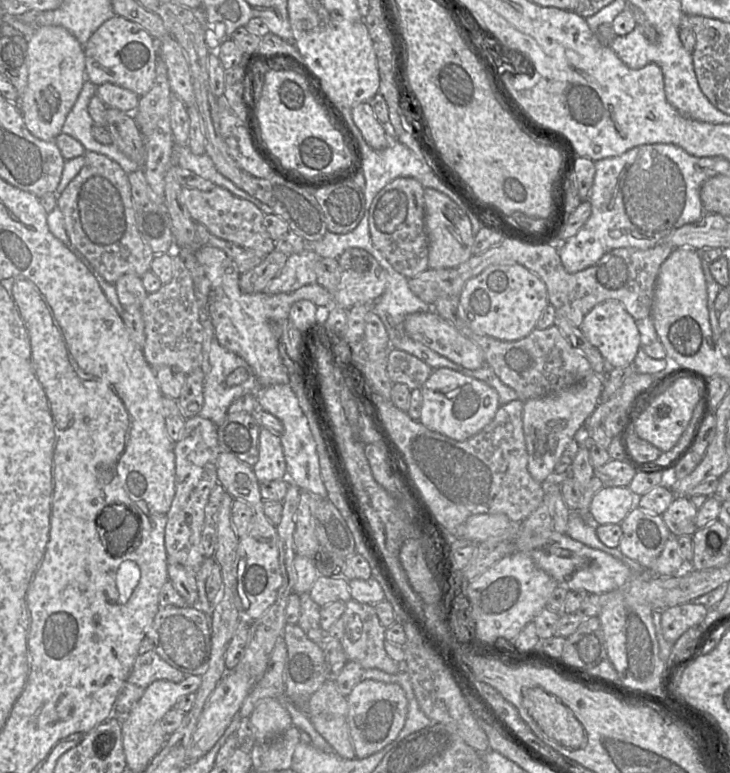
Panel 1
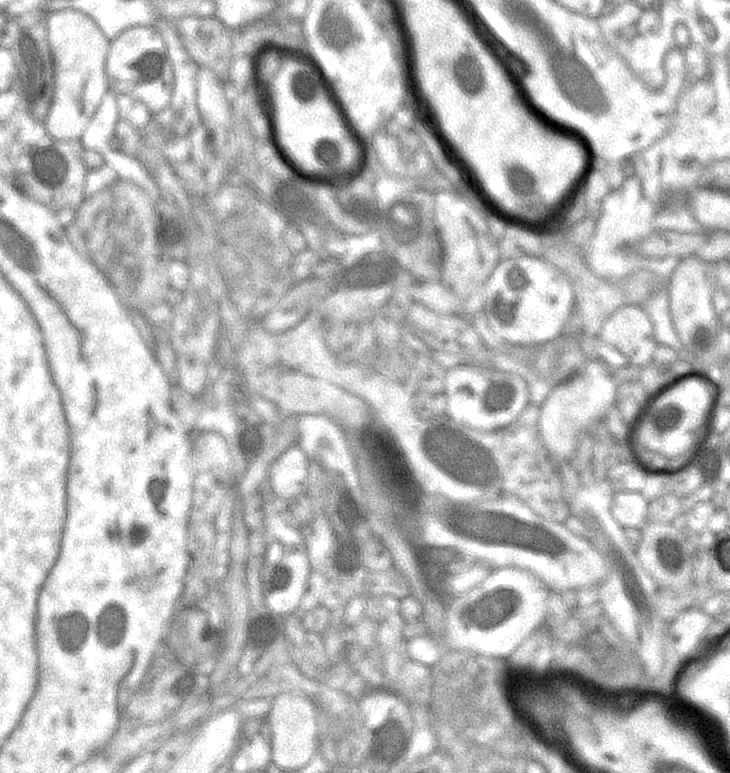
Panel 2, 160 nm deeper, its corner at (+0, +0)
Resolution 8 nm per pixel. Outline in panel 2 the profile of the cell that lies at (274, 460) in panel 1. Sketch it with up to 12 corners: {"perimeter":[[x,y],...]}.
{"perimeter":[[295,444],[270,466],[268,490],[304,494],[310,461]]}

